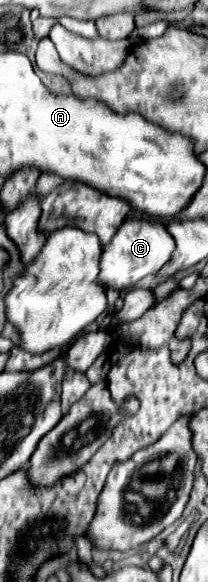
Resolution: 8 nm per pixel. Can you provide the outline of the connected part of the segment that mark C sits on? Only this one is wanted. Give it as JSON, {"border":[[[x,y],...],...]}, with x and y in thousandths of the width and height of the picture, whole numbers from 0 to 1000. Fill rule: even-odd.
{"border":[[[596,380],[587,390],[558,397],[538,414],[490,428],[481,445],[481,473],[471,483],[500,493],[538,497],[635,497],[683,476],[750,469],[827,438],[837,414],[827,404],[798,400],[788,387],[731,387],[712,380]],[[577,490],[635,490],[635,493],[577,493]]]}

